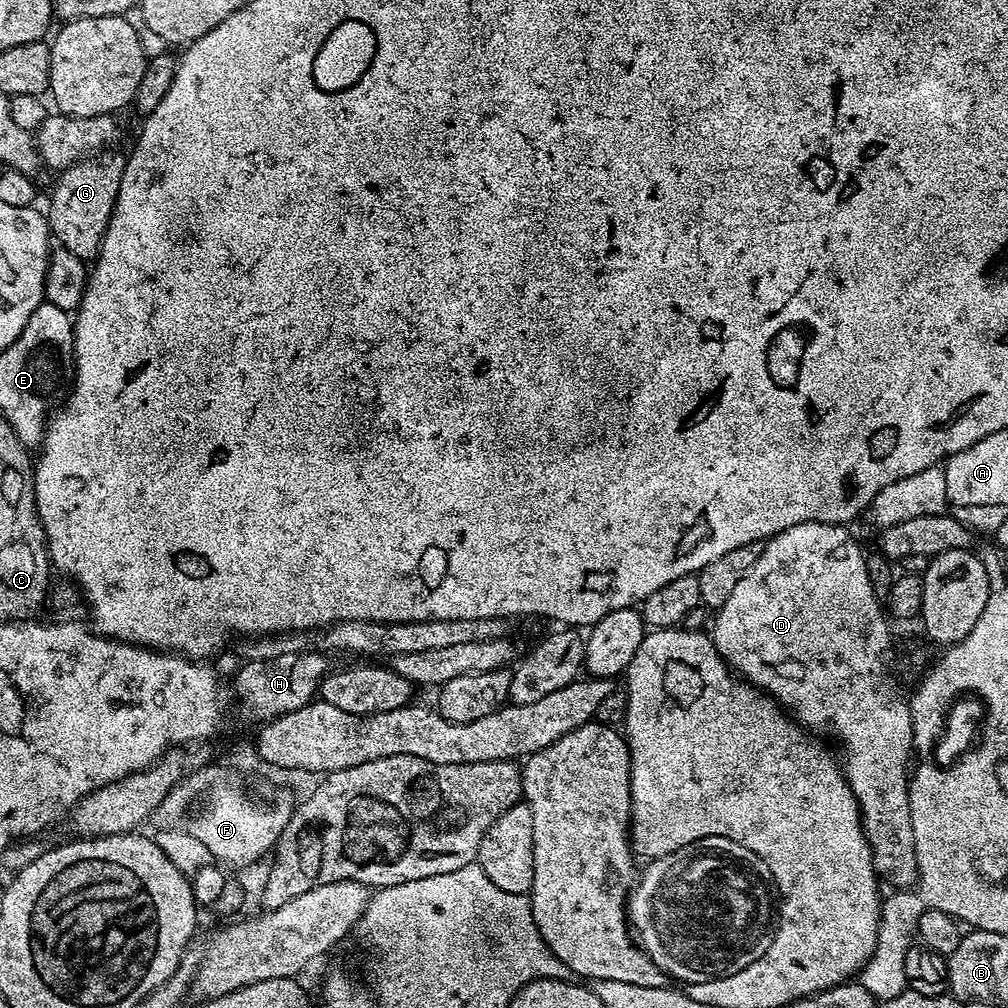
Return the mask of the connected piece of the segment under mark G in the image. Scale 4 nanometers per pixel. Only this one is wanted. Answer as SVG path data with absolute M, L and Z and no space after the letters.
M105 150L79 164L72 164L63 169L60 176L51 185L52 197L46 207L46 219L55 243L61 248L70 250L79 260L95 261L100 252L102 238L108 229L112 211L118 198L118 186L122 186L125 153L117 150Z

